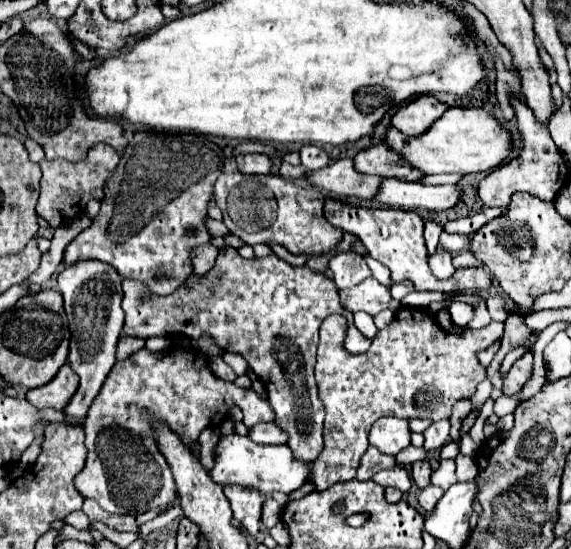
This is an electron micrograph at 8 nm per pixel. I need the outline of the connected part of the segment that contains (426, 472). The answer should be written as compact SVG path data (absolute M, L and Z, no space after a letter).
M416 461L412 465L410 477L412 477L412 481L414 481L414 485L418 489L424 489L424 487L430 485L430 473L432 473L432 469L430 469L430 463L428 461Z

